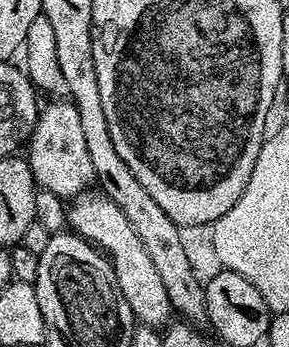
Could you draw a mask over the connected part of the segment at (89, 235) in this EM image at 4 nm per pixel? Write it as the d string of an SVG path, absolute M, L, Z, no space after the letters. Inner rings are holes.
M101 191L79 193L69 205L69 228L101 250L114 266L118 286L124 299L128 299L128 307L132 307L135 322L156 330L169 326L174 308L168 299L168 291L164 288L164 283L151 257L148 256L148 251L144 251L144 243L140 243L140 235L136 235L132 223L128 223L128 215L124 215L124 211L120 211L120 207L112 203L112 199L108 199Z

